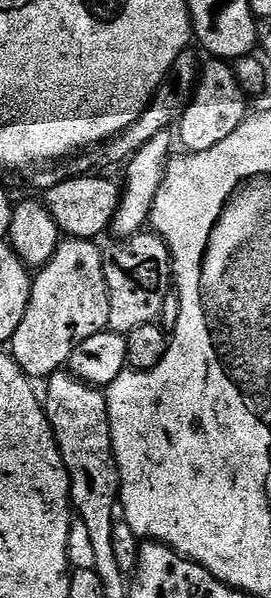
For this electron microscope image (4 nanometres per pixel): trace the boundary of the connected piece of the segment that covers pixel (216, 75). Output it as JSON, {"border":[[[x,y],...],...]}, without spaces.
{"border":[[[207,58],[200,67],[194,100],[176,124],[176,139],[182,142],[181,150],[186,153],[204,153],[212,149],[212,145],[220,145],[224,137],[232,137],[232,133],[236,133],[238,126],[246,119],[246,102],[248,96],[234,75],[233,66],[224,59]]]}

